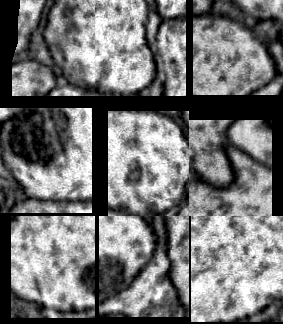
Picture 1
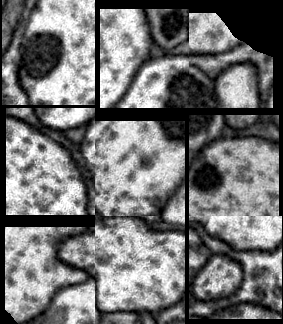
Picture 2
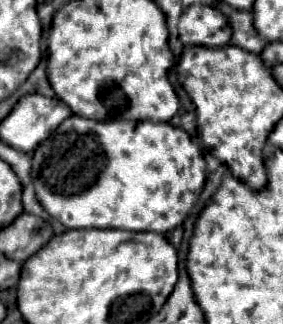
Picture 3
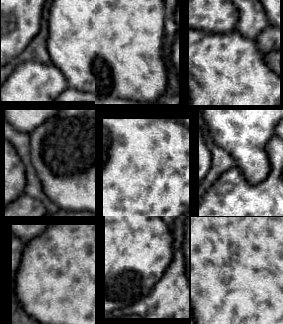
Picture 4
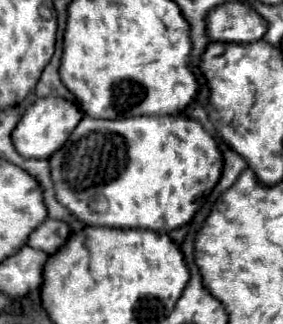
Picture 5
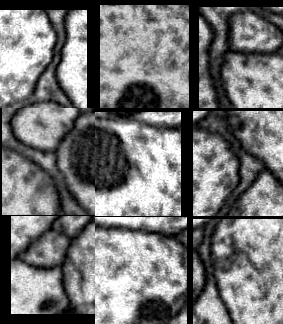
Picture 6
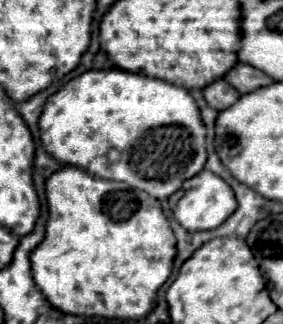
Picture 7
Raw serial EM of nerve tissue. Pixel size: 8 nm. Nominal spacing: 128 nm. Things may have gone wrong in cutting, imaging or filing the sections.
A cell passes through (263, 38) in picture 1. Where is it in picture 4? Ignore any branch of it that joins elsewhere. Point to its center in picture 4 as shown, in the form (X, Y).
(275, 38)

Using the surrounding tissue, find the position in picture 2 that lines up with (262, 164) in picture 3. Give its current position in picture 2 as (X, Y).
(72, 268)

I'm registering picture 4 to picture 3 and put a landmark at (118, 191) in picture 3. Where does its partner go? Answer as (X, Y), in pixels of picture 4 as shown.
(110, 184)

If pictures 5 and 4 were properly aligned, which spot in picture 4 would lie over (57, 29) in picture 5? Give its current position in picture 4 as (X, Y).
(53, 3)

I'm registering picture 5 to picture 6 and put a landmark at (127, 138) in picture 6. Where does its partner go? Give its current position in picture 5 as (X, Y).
(137, 132)

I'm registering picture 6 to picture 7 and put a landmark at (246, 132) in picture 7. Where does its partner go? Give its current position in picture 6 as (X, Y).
(38, 200)

